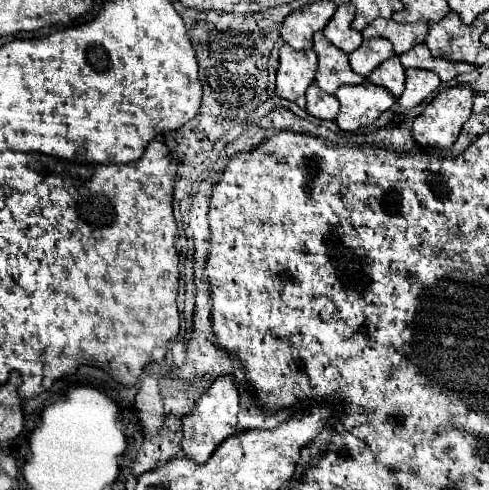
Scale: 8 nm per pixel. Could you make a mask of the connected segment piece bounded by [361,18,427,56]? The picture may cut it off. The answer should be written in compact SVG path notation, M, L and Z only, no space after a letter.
M377 18L375 22L371 22L363 32L363 38L385 38L393 44L395 54L403 54L407 50L411 50L413 46L421 44L427 36L427 24L425 22L415 22L415 24L397 24L395 20L385 20L385 18Z

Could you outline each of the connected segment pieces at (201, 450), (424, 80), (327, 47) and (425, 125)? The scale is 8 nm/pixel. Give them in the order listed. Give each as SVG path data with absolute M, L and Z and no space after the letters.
M219 376L213 382L213 388L209 388L201 400L197 402L197 406L193 408L193 412L189 416L183 418L183 454L191 460L195 460L197 464L205 464L211 454L215 452L215 448L229 438L231 434L237 432L237 412L239 412L239 390L237 390L237 382L233 376Z
M407 70L407 82L405 82L405 90L399 98L399 104L403 108L413 108L417 104L421 104L433 90L437 90L437 86L441 84L439 76L435 72L427 72L427 70Z
M317 32L315 34L315 46L313 50L319 56L319 70L317 70L317 78L315 84L327 92L327 94L335 94L339 86L343 84L361 84L365 78L355 74L349 66L349 58L347 54L343 54L343 50L335 48L331 42L327 42L327 38Z
M453 86L453 88L447 88L443 92L439 92L425 108L425 112L421 116L415 118L413 122L413 128L411 128L411 134L413 134L413 140L419 144L419 146L433 146L433 148L449 148L453 146L453 142L457 140L463 124L467 122L469 114L471 114L471 106L473 106L473 90L469 86Z

